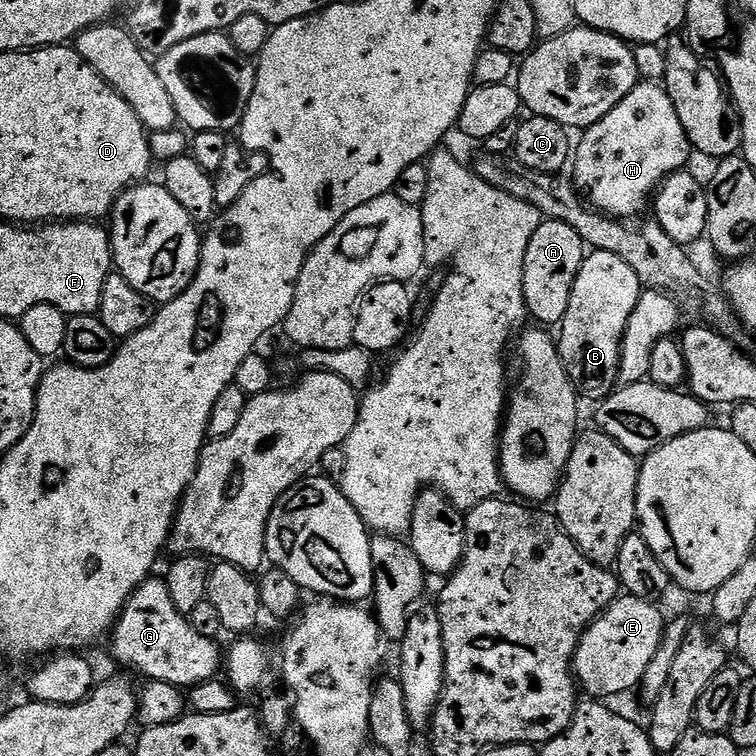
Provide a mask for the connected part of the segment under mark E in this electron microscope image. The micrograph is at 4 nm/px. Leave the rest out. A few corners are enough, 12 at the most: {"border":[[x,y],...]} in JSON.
{"border":[[624,594],[584,629],[579,687],[639,685],[664,633],[653,601]]}

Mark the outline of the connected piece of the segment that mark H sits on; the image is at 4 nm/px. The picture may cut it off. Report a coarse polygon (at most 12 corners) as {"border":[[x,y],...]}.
{"border":[[660,82],[591,124],[570,175],[597,212],[636,218],[688,160]]}

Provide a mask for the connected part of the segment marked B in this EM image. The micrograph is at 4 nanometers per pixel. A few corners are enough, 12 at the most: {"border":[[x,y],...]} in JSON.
{"border":[[589,251],[558,331],[577,393],[612,395],[638,274]]}

